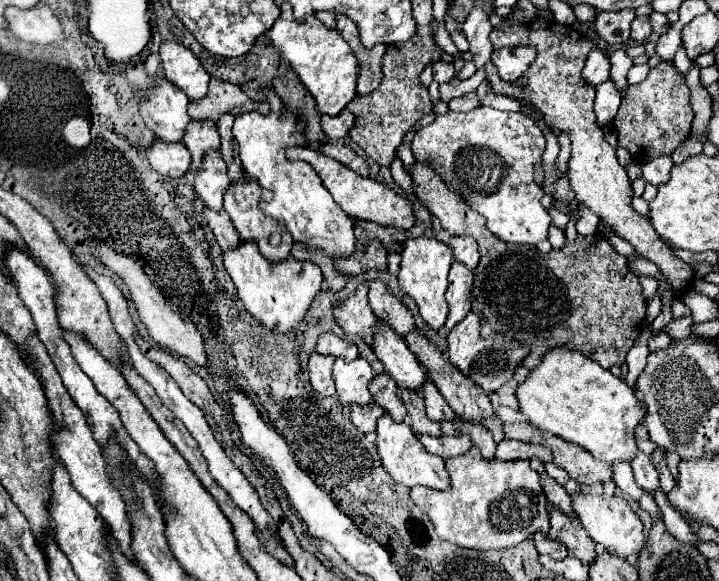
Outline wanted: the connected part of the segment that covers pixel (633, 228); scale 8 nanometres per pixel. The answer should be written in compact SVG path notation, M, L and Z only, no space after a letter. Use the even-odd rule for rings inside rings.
M534 18L528 24L522 26L506 26L506 28L494 28L492 30L494 48L514 46L514 44L530 44L536 46L538 56L536 62L530 66L530 70L518 78L516 82L504 82L498 76L498 70L492 62L486 64L486 80L490 82L494 94L526 100L534 104L546 118L546 126L552 130L566 132L572 142L572 156L570 156L570 186L576 192L576 200L588 204L600 218L610 224L616 234L624 240L628 240L638 254L654 262L660 272L670 280L670 284L682 292L688 290L692 284L692 268L676 258L670 248L662 242L662 238L654 232L648 218L640 216L632 204L630 204L630 178L626 170L616 160L616 150L604 140L604 132L596 122L594 114L594 96L596 88L590 86L582 78L582 68L588 58L588 54L596 48L594 40L582 36L578 30L570 26L562 26L554 20Z

